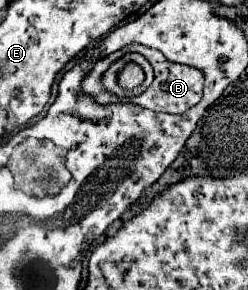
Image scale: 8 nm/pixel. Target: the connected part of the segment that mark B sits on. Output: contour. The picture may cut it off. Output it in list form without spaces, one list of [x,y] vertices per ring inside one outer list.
[[[132,45],[126,47],[124,53],[128,51],[136,51],[140,55],[144,55],[150,65],[154,67],[154,81],[152,85],[138,97],[132,97],[132,103],[150,109],[150,111],[158,111],[158,113],[184,113],[186,109],[190,109],[192,105],[196,105],[202,97],[202,85],[204,85],[204,75],[188,65],[178,65],[178,63],[170,63],[160,51],[150,49],[150,47],[142,47],[142,45]]]

